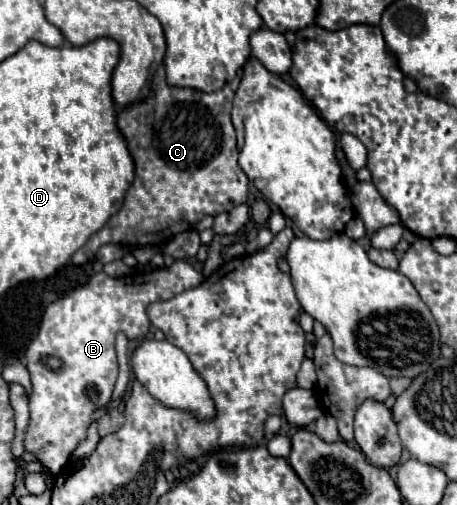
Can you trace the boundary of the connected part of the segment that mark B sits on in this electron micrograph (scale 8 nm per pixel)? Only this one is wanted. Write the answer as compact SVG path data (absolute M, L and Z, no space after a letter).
M174 262L168 268L154 270L150 278L110 278L100 272L94 274L82 288L74 290L70 296L52 302L42 318L40 332L26 350L26 368L32 378L32 394L28 396L30 404L30 424L24 436L24 448L30 454L36 454L40 464L58 474L66 464L68 456L78 448L86 438L86 432L92 424L92 414L110 404L112 388L118 378L118 358L114 350L114 338L118 332L126 332L128 338L138 338L138 334L148 334L150 318L148 306L160 300L170 300L176 294L200 286L204 276L196 272L188 262Z

